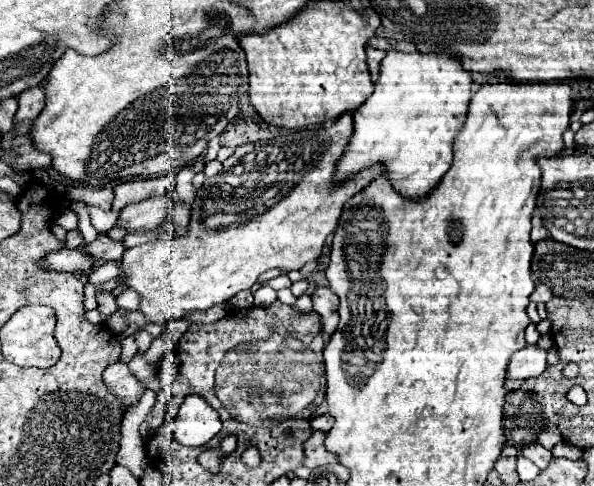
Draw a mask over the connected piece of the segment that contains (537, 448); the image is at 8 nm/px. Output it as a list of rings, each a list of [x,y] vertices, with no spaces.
[[[539,443],[525,445],[521,453],[523,453],[527,459],[531,459],[539,469],[545,469],[545,467],[549,465],[549,461],[553,459],[551,451],[549,451],[549,449],[545,449],[545,447],[543,447],[543,445],[539,445]]]

